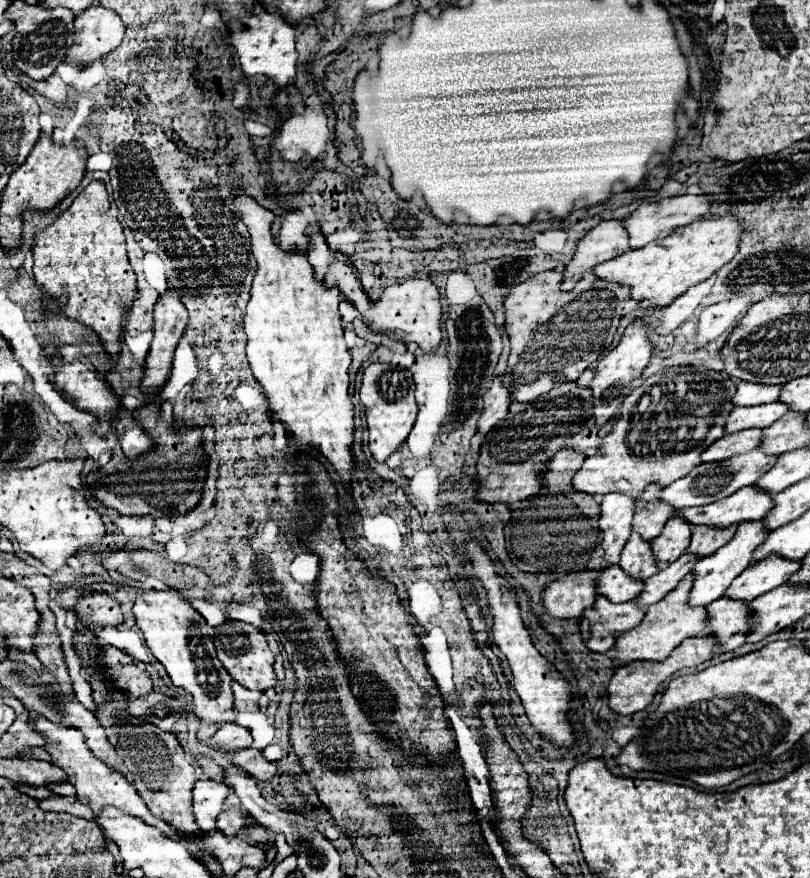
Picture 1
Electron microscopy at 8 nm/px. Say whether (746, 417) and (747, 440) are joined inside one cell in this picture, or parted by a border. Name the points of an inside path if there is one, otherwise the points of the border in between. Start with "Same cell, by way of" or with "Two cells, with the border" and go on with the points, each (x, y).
Two cells, with the border (725, 434), (742, 432), (746, 429), (762, 430)

